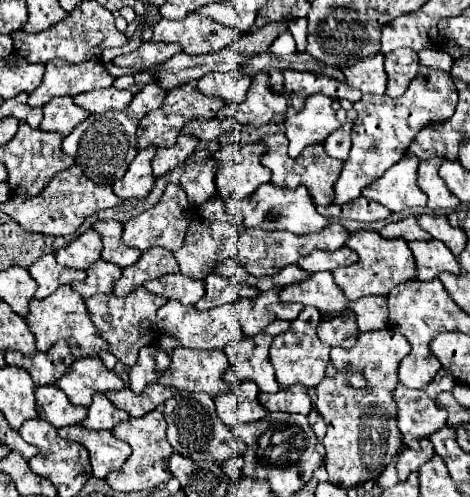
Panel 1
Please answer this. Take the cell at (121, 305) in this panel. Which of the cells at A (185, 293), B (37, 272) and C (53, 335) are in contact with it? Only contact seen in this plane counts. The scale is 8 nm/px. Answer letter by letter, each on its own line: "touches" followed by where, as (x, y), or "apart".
A: touches (155, 293)
B: apart
C: touches (95, 326)

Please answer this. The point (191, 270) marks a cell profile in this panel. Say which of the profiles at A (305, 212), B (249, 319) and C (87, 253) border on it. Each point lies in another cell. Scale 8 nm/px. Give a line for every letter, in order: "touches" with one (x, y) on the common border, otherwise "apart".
A: touches (227, 211)
B: apart
C: apart

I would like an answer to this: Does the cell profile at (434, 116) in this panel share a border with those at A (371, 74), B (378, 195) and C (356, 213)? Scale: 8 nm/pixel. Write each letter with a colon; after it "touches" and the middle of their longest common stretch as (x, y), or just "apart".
A: touches (374, 93)
B: touches (382, 174)
C: touches (351, 201)

